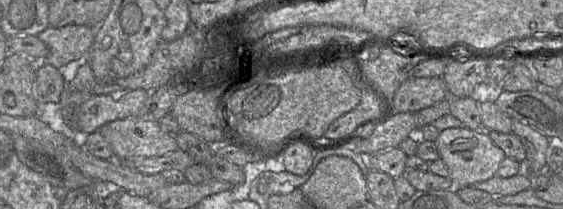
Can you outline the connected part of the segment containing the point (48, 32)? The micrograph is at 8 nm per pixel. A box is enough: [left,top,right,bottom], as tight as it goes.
[37,25,95,69]

